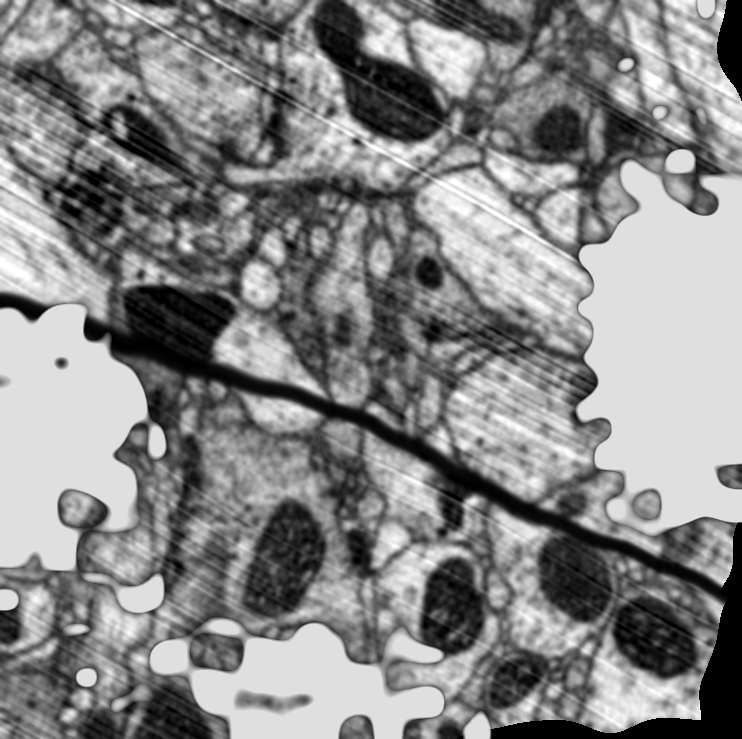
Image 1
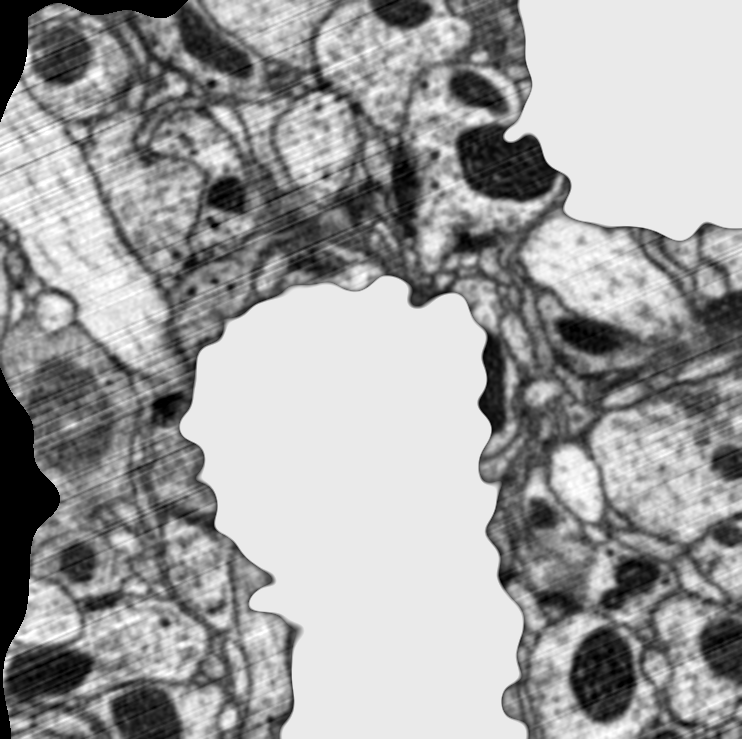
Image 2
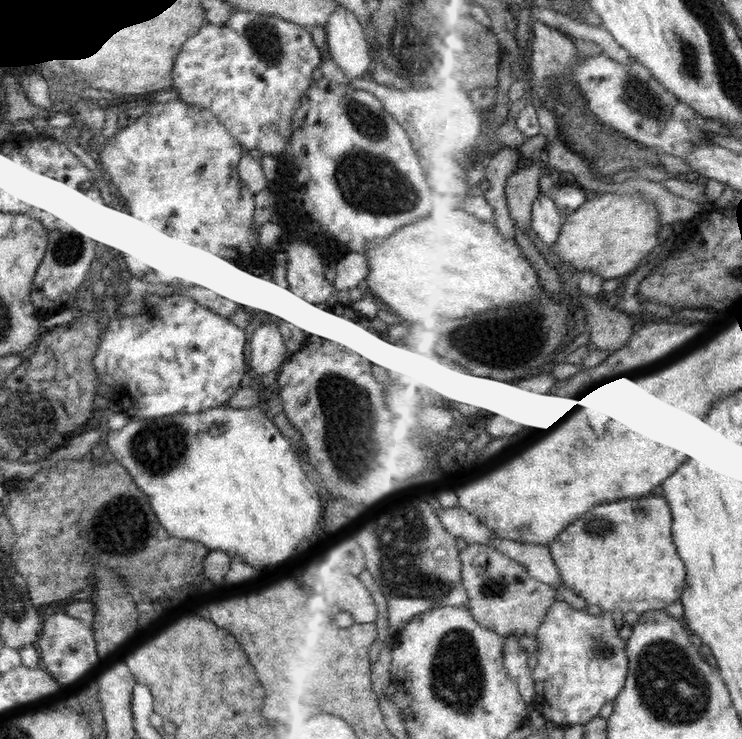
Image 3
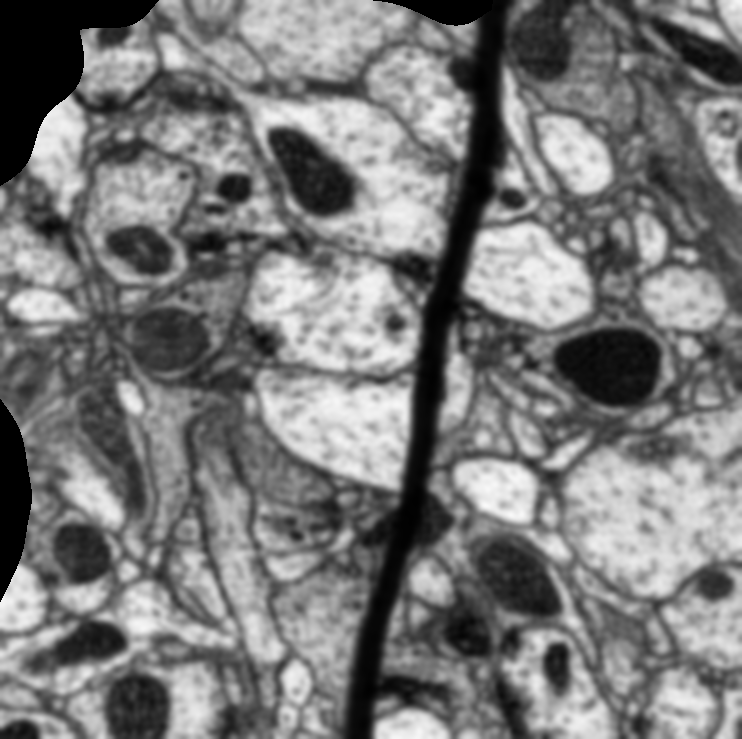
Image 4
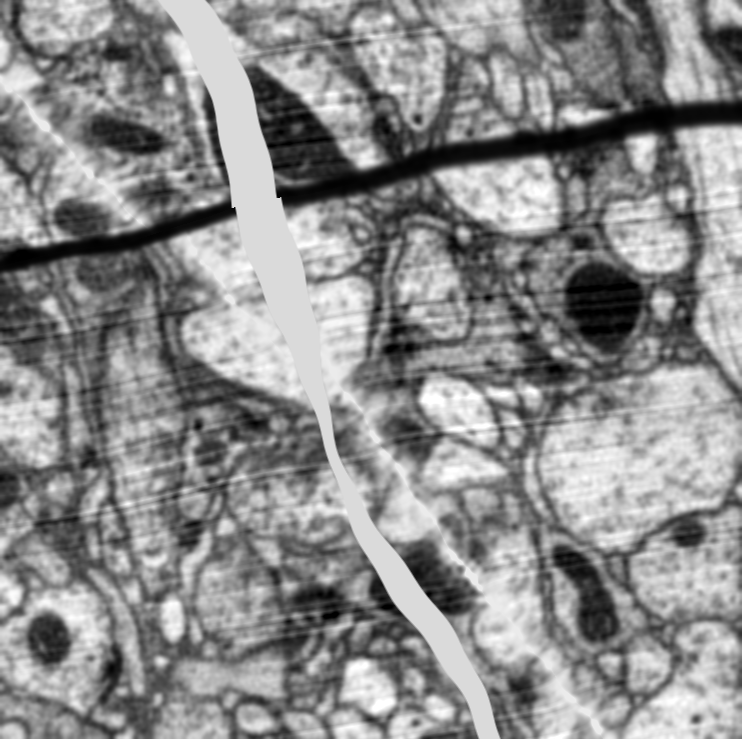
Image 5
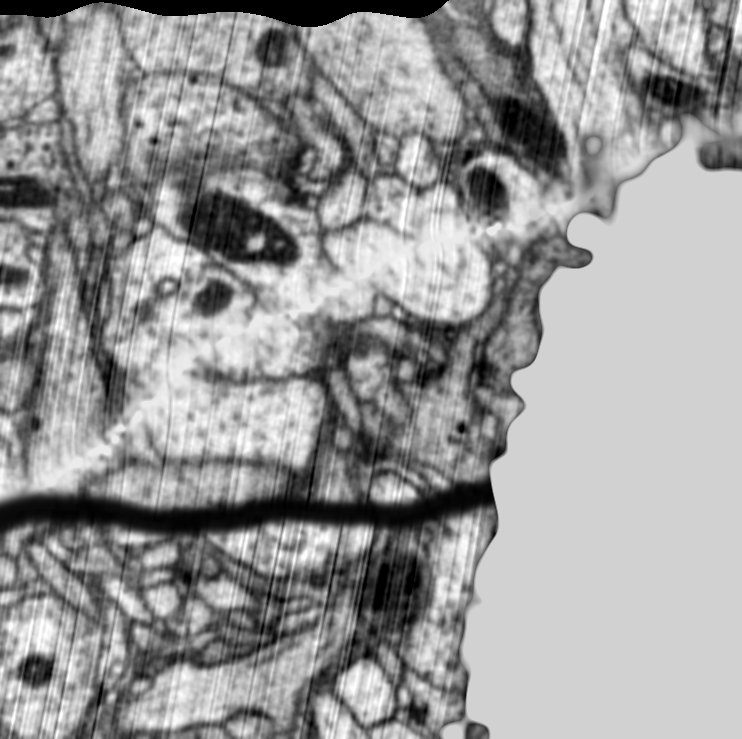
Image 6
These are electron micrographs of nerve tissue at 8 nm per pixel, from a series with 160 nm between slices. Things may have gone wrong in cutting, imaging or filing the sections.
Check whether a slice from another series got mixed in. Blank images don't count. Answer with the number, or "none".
none

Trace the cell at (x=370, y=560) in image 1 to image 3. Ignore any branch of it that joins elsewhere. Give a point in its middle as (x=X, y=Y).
(x=345, y=590)

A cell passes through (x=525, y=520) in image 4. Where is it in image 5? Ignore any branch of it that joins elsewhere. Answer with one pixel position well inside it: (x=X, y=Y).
(x=451, y=404)

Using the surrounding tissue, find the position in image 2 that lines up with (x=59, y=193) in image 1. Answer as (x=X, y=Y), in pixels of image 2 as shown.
(x=185, y=273)

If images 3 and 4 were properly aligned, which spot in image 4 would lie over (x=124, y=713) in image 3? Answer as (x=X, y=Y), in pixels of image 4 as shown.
(x=280, y=686)

